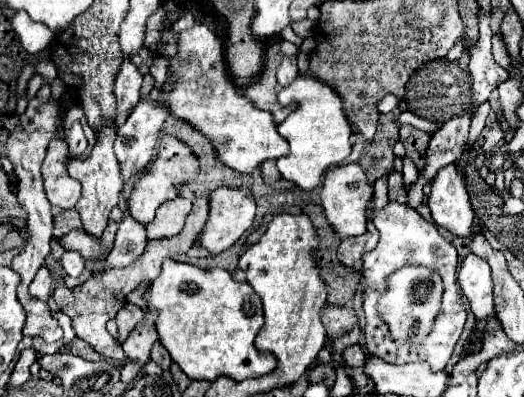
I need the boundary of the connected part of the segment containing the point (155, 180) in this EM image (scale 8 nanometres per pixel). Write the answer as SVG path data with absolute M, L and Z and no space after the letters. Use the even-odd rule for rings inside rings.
M161 134L157 158L151 162L147 172L141 174L141 178L133 186L133 192L129 196L129 214L141 224L149 224L155 218L157 208L169 202L171 198L177 198L181 186L187 184L189 180L195 180L197 176L199 176L199 162L193 150L185 146L185 142L181 142L179 138L173 138L171 134Z

